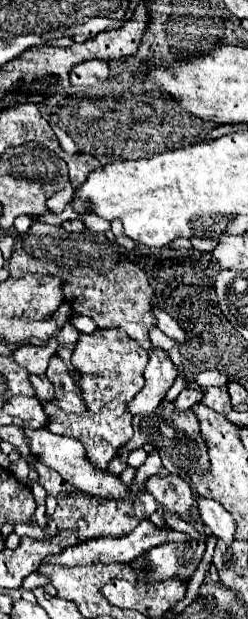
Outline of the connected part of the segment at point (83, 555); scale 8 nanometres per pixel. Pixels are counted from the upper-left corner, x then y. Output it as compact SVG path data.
M151 521L139 523L133 533L117 539L101 537L81 543L81 547L67 547L59 555L43 559L43 563L59 563L65 567L87 565L87 563L129 563L143 555L145 551L163 543L163 531Z

